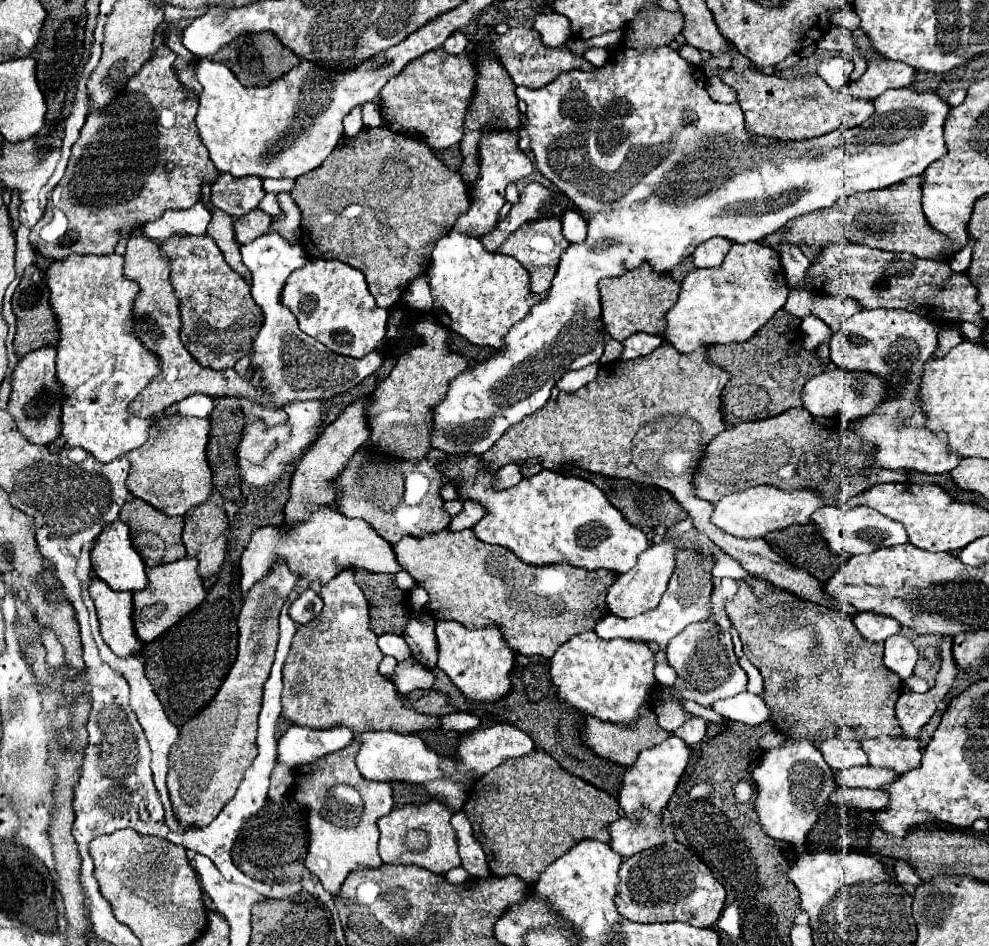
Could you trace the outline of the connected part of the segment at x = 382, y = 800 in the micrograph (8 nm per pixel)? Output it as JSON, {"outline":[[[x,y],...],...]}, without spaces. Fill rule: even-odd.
{"outline":[[[352,740],[346,748],[322,756],[308,766],[296,768],[296,802],[308,810],[308,854],[306,868],[318,876],[324,890],[332,896],[340,890],[344,878],[358,864],[378,868],[382,864],[378,854],[378,818],[392,810],[392,788],[388,782],[366,780],[356,768],[356,754],[360,744]],[[352,788],[352,790],[346,790]],[[350,800],[350,802],[348,802]]]}

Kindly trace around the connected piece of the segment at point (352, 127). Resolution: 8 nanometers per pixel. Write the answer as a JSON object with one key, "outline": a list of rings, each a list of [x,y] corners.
{"outline":[[[360,106],[352,108],[352,112],[344,118],[344,134],[346,136],[356,136],[364,128],[362,118],[360,118]]]}

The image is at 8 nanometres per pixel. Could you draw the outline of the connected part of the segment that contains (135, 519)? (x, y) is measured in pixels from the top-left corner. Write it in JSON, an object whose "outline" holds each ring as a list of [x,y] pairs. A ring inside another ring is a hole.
{"outline":[[[132,498],[120,510],[120,520],[130,526],[132,544],[148,568],[154,568],[158,564],[168,564],[168,562],[174,562],[174,560],[180,560],[186,556],[186,550],[182,544],[184,518],[164,516],[162,512],[158,512],[150,504],[144,504],[140,498]]]}

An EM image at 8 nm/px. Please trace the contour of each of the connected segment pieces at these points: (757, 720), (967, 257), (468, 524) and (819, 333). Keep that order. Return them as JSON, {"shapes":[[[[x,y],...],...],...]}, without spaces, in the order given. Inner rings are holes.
{"shapes":[[[[750,692],[736,694],[728,700],[718,700],[712,708],[714,712],[718,712],[728,720],[752,724],[752,726],[772,720],[772,712],[768,706],[764,706],[764,700],[758,694],[750,694]]],[[[968,240],[966,248],[960,250],[960,252],[956,252],[956,254],[952,256],[950,268],[952,268],[954,272],[966,272],[968,266],[970,266],[970,260],[972,260],[972,242]]],[[[466,500],[462,512],[452,518],[448,530],[460,532],[460,530],[464,530],[464,528],[472,528],[472,524],[476,524],[482,516],[484,516],[484,506],[482,506],[482,504],[476,504],[474,500]]],[[[812,314],[802,318],[800,328],[804,332],[804,348],[818,348],[820,342],[830,340],[832,336],[832,330],[818,316],[812,316]]]]}

